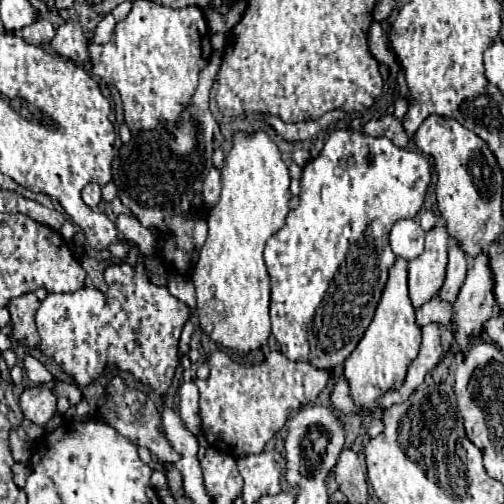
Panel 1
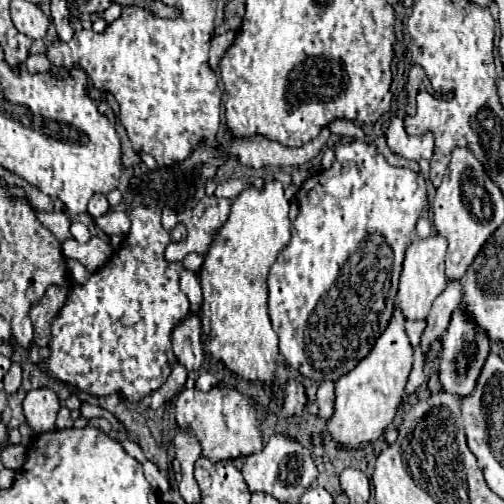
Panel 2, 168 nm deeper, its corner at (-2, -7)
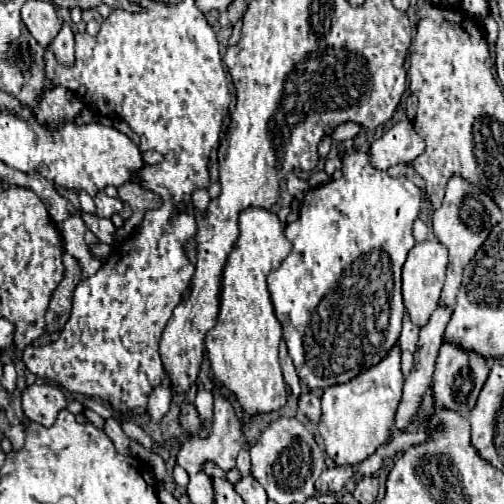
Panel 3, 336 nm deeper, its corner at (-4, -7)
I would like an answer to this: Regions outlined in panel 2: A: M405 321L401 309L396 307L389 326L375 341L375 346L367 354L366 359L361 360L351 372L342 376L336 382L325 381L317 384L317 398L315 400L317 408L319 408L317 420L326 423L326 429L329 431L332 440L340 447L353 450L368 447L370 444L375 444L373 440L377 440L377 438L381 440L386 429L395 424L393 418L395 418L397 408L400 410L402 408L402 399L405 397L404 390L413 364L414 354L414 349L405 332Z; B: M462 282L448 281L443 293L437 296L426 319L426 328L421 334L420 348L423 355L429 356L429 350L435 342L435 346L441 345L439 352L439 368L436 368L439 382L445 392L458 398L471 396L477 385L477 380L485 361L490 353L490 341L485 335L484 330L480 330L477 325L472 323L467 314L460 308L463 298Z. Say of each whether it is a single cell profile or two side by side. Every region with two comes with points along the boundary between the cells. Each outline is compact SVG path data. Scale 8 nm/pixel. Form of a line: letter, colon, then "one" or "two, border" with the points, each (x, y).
A: two, border (334, 383), (333, 410), (326, 421)
B: two, border (459, 308), (451, 314), (446, 330), (438, 343)

